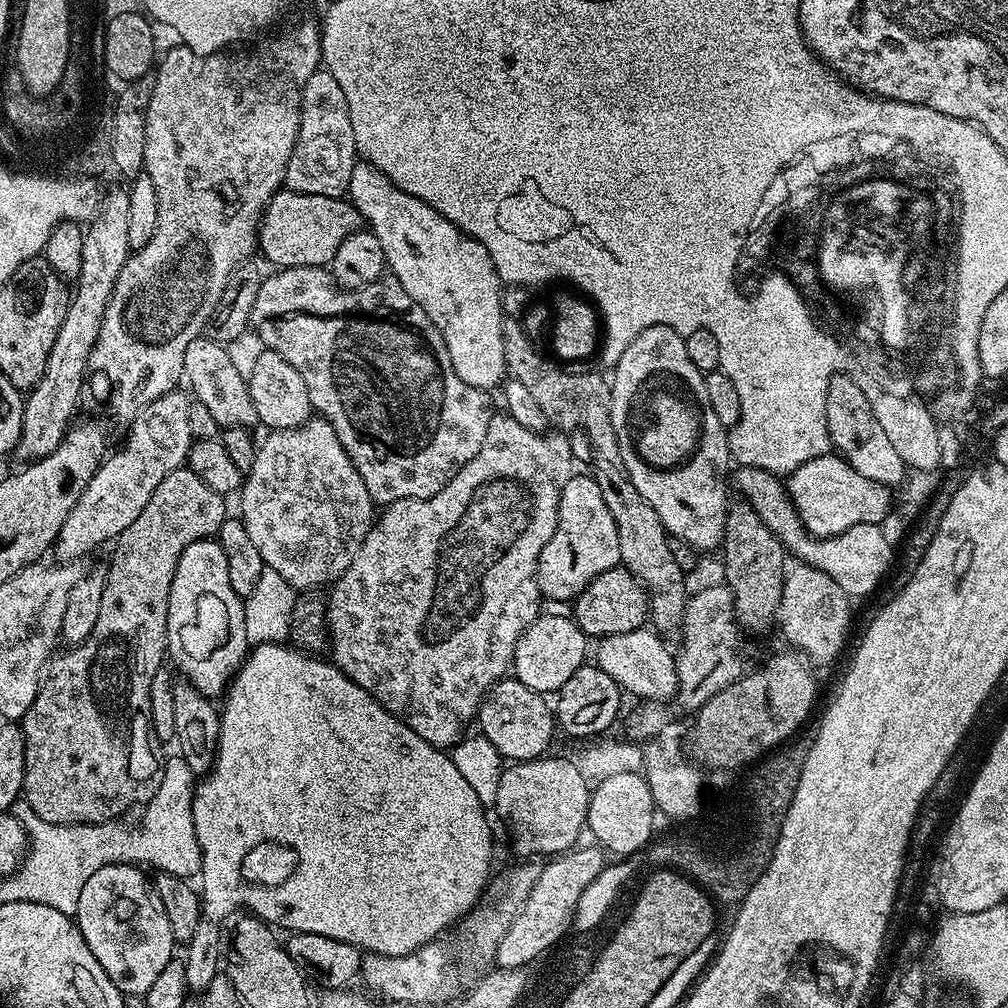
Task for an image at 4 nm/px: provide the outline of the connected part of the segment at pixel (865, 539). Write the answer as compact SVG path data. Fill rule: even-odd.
M740 466L734 472L734 488L735 491L736 488L740 491L737 493L747 500L750 506L754 506L758 518L762 518L766 526L770 526L770 530L779 538L785 549L791 555L793 552L797 556L795 558L797 561L813 564L815 568L830 574L834 582L842 586L848 597L870 595L876 587L879 589L885 583L886 577L893 571L894 550L892 554L892 544L888 541L887 534L883 532L885 529L881 525L859 524L850 526L850 530L837 536L823 538L812 536L792 505L792 497L788 494L785 481L779 475L765 469Z

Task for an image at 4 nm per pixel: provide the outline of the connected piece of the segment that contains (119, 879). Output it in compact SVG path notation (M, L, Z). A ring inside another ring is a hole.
M111 864L110 866L102 866L102 870L97 870L95 874L86 881L86 886L82 886L82 898L78 898L78 910L75 914L75 922L80 927L82 938L86 938L86 946L90 946L90 950L94 954L94 958L98 958L98 962L102 966L102 970L106 970L106 974L114 982L114 986L119 992L130 996L143 996L146 990L150 990L154 978L158 978L158 974L162 971L162 966L166 966L166 962L170 962L174 958L174 941L170 934L170 922L166 922L166 914L160 909L159 903L154 895L153 889L150 887L150 880L143 876L141 869L135 864Z

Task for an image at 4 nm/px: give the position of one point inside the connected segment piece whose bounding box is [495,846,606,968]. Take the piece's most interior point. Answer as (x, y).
(549, 912)

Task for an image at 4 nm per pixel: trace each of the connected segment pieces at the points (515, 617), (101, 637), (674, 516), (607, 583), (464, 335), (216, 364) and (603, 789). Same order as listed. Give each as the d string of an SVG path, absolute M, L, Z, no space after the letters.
M507 414L493 415L490 430L486 430L486 439L482 441L482 450L478 450L478 454L474 454L474 458L470 458L462 470L458 470L458 474L442 491L430 498L402 498L387 505L381 511L384 513L375 517L358 554L354 554L354 562L350 562L350 566L346 566L344 573L331 585L332 593L327 593L331 663L340 668L346 678L362 686L362 690L373 696L391 716L397 716L403 724L410 726L418 738L430 742L436 748L448 750L465 739L469 731L468 723L477 719L484 695L509 675L518 638L522 638L524 631L541 615L542 597L536 581L538 558L542 554L542 546L546 546L554 534L562 490L574 475L569 437L564 434L548 435L526 429Z
M185 466L166 474L166 478L162 478L162 482L158 482L158 490L154 490L154 494L150 494L150 502L146 502L142 514L138 514L138 518L134 518L134 522L130 522L130 526L126 526L126 530L122 530L122 534L116 537L114 541L116 549L112 552L112 565L107 565L104 577L102 610L98 610L98 622L94 622L94 630L90 630L90 634L81 644L68 650L72 652L66 653L61 658L60 665L52 673L50 673L51 671L47 673L46 679L36 692L34 702L30 702L30 710L26 710L22 721L24 734L24 791L22 796L23 799L30 802L30 806L34 806L34 814L38 814L38 818L46 818L46 822L55 824L101 824L107 820L120 820L123 812L130 811L135 804L137 806L147 804L149 798L158 790L162 760L161 757L156 757L156 752L152 749L154 733L150 686L154 682L154 674L165 663L168 650L166 620L170 584L177 569L178 558L181 557L186 546L192 542L215 537L219 533L222 522L226 518L224 504L226 504L225 497L219 496L210 486L206 486L206 482L202 482L202 478L198 478L198 474L194 474L192 468Z
M650 326L646 330L642 330L638 334L638 338L634 338L634 342L630 342L630 346L626 346L626 354L622 354L622 358L614 366L613 372L616 373L610 376L610 383L612 385L614 434L618 438L618 450L622 450L622 462L626 466L630 482L634 482L638 494L642 494L642 498L646 498L646 502L650 502L650 506L654 506L654 514L658 514L658 518L664 523L664 529L668 531L669 537L682 541L683 544L700 554L710 551L711 548L719 549L724 538L724 518L728 515L730 503L730 495L728 496L730 484L729 481L728 484L724 481L727 476L728 479L730 476L730 468L728 472L728 462L730 464L729 429L724 428L722 422L718 422L718 414L714 414L714 406L710 406L710 394L706 394L706 382L704 381L705 373L700 372L698 366L694 366L694 362L690 362L690 354L686 354L684 336L670 326Z
M623 566L598 574L598 578L590 581L586 590L582 590L576 597L574 607L576 607L576 612L574 611L576 625L589 638L626 634L630 630L645 627L649 619L648 593L644 591L644 586L637 580L636 575Z
M358 162L354 166L346 196L360 211L363 223L378 238L378 242L382 242L387 271L396 276L398 282L402 282L413 305L419 306L430 322L436 324L436 329L442 334L442 342L446 342L446 350L458 378L475 388L495 389L495 384L499 385L506 376L502 350L502 322L506 317L501 300L502 281L486 246L461 232L454 222L442 218L442 214L438 214L434 206L422 202L422 198L414 198L414 194L406 194L406 190L395 188L392 180L373 164Z
M204 334L190 342L190 346L186 346L183 379L192 383L191 395L198 402L202 402L206 410L210 410L214 422L218 422L221 429L251 429L257 423L257 418L247 379L243 371L240 373L235 358L224 348L227 347L221 341L209 340Z
M641 773L617 774L591 791L586 826L603 849L626 856L649 845L654 814L656 807L647 779Z

